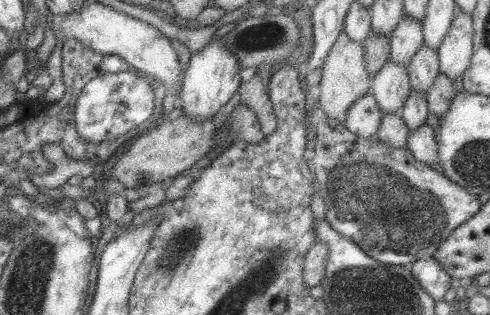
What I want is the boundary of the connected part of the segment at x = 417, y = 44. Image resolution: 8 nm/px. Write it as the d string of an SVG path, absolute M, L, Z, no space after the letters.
M404 17L390 36L390 60L407 67L413 55L424 45L422 21Z

